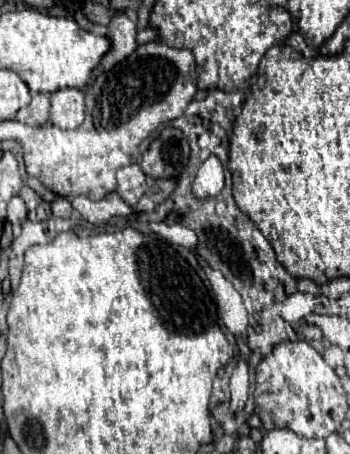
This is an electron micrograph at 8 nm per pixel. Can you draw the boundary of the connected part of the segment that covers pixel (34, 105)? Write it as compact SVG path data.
M33 93L31 103L17 113L17 121L27 125L45 125L49 121L51 99L47 93Z

